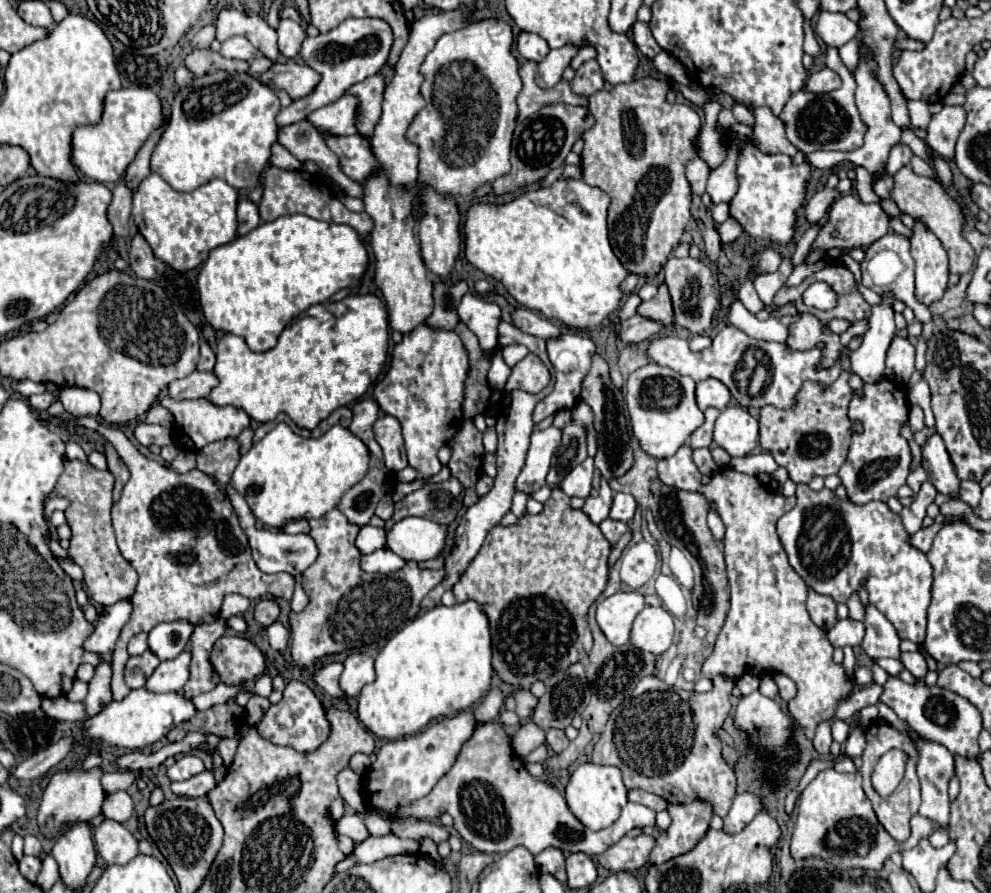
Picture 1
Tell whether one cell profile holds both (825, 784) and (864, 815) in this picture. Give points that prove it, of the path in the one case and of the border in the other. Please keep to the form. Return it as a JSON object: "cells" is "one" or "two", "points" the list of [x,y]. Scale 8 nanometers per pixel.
{"cells":"one","points":[[848,795]]}

